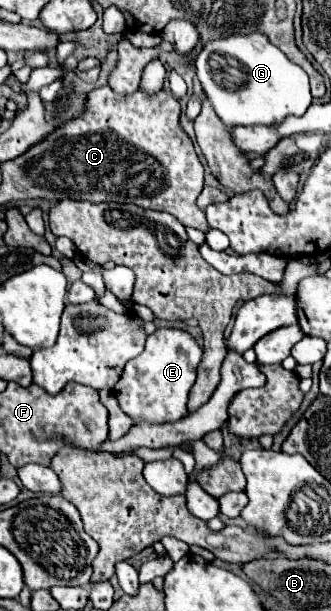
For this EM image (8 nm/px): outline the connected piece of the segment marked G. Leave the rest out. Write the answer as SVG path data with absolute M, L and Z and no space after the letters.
M249 32L249 34L233 34L227 38L217 38L213 42L207 42L201 54L197 56L197 78L217 112L217 116L227 126L271 126L281 124L287 116L301 116L311 106L311 92L309 92L309 76L307 72L293 64L277 46L269 42L269 38L261 32Z

